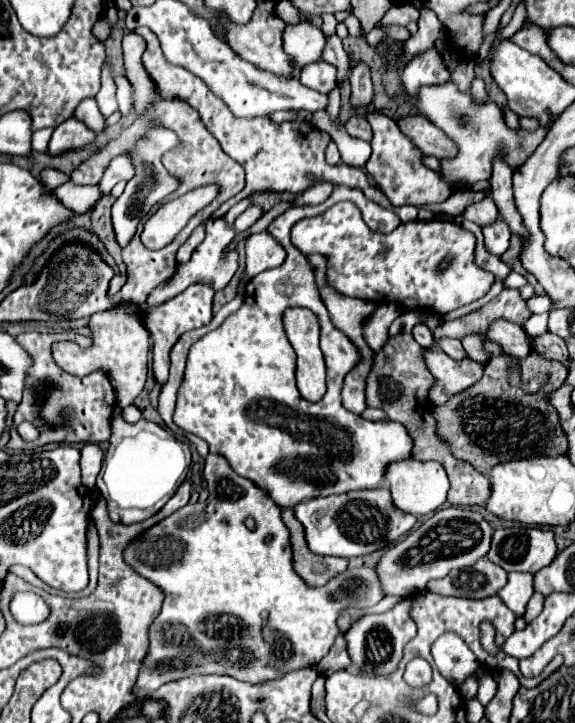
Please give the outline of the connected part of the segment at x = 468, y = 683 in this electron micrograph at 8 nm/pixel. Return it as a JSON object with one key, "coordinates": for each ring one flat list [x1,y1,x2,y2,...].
{"coordinates":[[470,676,467,678,459,691,465,700,475,697,478,691,478,681,476,680,476,677]]}

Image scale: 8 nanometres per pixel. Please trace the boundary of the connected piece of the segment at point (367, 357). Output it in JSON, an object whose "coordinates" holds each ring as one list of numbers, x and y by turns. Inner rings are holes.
{"coordinates":[[360,348,360,364,348,372,344,378,344,388,342,388,342,404,346,410,360,414,366,404,364,404,364,386,366,386,366,376,372,366,372,352,368,348]]}

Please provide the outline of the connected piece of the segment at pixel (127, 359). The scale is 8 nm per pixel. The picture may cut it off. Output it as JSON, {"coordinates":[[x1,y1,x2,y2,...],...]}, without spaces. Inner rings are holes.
{"coordinates":[[122,302,116,304,104,312,96,312,90,318,90,330,92,330,92,348,81,348,70,341,56,342,52,346,52,358,56,364,72,374,72,376,86,376,98,368,102,368,108,376,110,382,116,390,118,406,130,406,134,398,142,392,144,382,146,382,146,372,148,372,148,348,150,348,150,336,148,328,144,328,144,312,146,308,134,302]]}

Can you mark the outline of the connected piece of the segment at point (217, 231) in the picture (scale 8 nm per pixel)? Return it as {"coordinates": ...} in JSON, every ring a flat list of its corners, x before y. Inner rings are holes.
{"coordinates":[[222,218,210,220,210,222,206,224,206,238,204,238,202,244,196,246,196,250,192,252,190,262,186,262,184,266,178,266,176,272,169,280,164,282,164,284,160,284,160,288,154,288,154,290,148,294,146,306,152,308,152,306,156,306,156,304,164,304,164,302,168,302,170,298,178,296,178,294,183,292,188,286,198,284,198,282,204,282,204,284,212,286,216,292,224,290,224,288,230,284,230,280,232,280,232,276,236,274,236,270,238,270,238,250,228,246,228,244,234,242,234,238,236,238,236,232,228,226,228,222,224,222]]}

